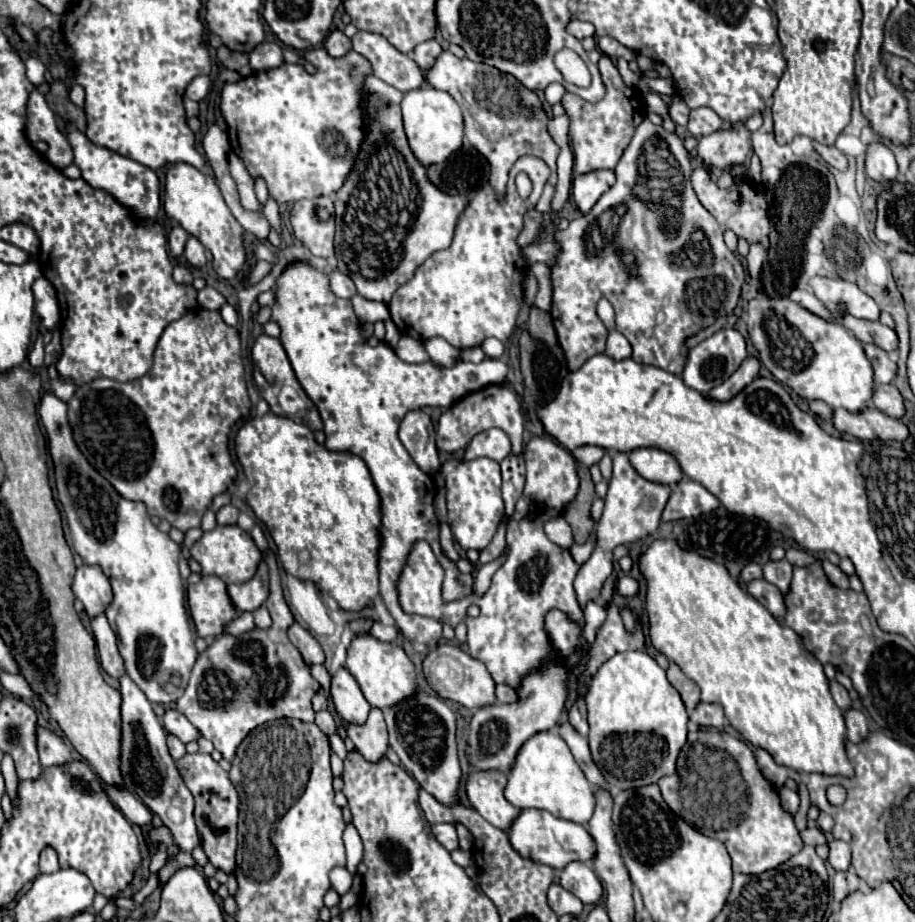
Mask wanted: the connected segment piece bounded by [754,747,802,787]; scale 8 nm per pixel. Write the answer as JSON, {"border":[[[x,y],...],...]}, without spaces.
{"border":[[[760,747],[754,749],[754,757],[756,757],[756,763],[758,763],[762,775],[768,781],[772,781],[776,787],[782,787],[784,781],[789,777],[795,780],[798,785],[801,783],[802,778],[799,773],[788,769],[788,767],[784,767],[784,765],[778,765],[766,749],[760,749]]]}

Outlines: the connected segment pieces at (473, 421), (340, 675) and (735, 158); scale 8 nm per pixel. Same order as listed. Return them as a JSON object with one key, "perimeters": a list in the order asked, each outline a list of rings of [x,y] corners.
{"perimeters":[[[[490,385],[486,389],[474,391],[464,399],[460,399],[458,403],[454,403],[448,411],[444,411],[438,423],[436,445],[442,451],[456,453],[456,451],[462,451],[476,433],[492,427],[502,429],[510,437],[510,441],[514,443],[514,455],[520,455],[523,452],[524,417],[520,411],[520,403],[518,403],[518,397],[502,385]]],[[[340,667],[332,675],[330,683],[330,697],[344,721],[354,721],[356,725],[362,725],[370,713],[370,703],[364,699],[360,685],[352,677],[352,673],[346,667]]],[[[744,121],[732,123],[730,129],[718,129],[698,143],[698,155],[706,165],[714,165],[718,169],[728,169],[736,163],[744,163],[748,151],[752,149],[750,131]]]]}

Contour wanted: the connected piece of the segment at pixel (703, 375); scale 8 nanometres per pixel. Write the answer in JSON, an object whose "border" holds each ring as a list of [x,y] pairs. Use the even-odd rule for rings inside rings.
{"border":[[[722,329],[722,331],[710,335],[708,339],[700,341],[696,347],[690,349],[688,363],[684,367],[682,379],[684,379],[684,383],[688,387],[692,387],[692,389],[696,389],[700,393],[708,393],[710,389],[722,385],[740,367],[740,363],[746,357],[748,357],[748,353],[746,353],[744,337],[736,329]]]}

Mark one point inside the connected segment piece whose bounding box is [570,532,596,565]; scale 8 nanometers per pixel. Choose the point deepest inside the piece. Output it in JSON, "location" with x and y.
{"location":[580,553]}

